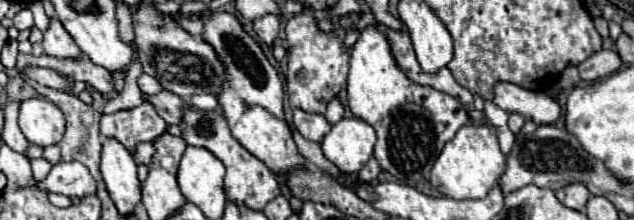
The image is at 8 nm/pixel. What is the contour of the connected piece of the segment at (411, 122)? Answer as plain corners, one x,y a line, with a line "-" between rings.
368,26
360,34
358,42
352,48
350,74
348,74
348,104
356,118
368,122
376,130
374,158
378,160
380,168
390,172
398,182
408,184
408,186
416,186
418,180
422,180
422,178
428,180
432,164
436,162
444,144
454,138
458,128
470,124
468,110
458,98
444,94
440,90
434,90
430,86
414,84
406,78
406,74
396,66
396,62
390,54
388,40
384,38
384,34
380,34
380,30
376,26

